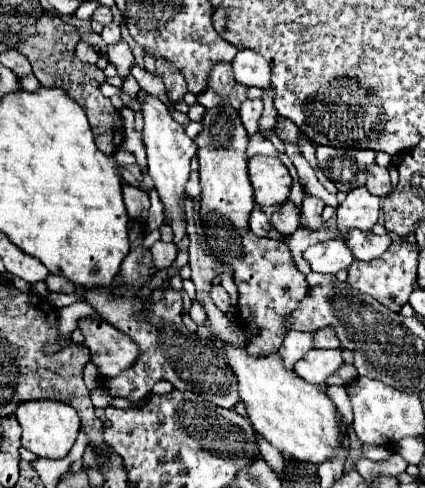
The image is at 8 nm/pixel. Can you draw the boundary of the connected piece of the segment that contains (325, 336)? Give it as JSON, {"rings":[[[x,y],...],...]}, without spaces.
{"rings":[[[329,326],[319,330],[315,336],[315,348],[339,348],[339,338]]]}

